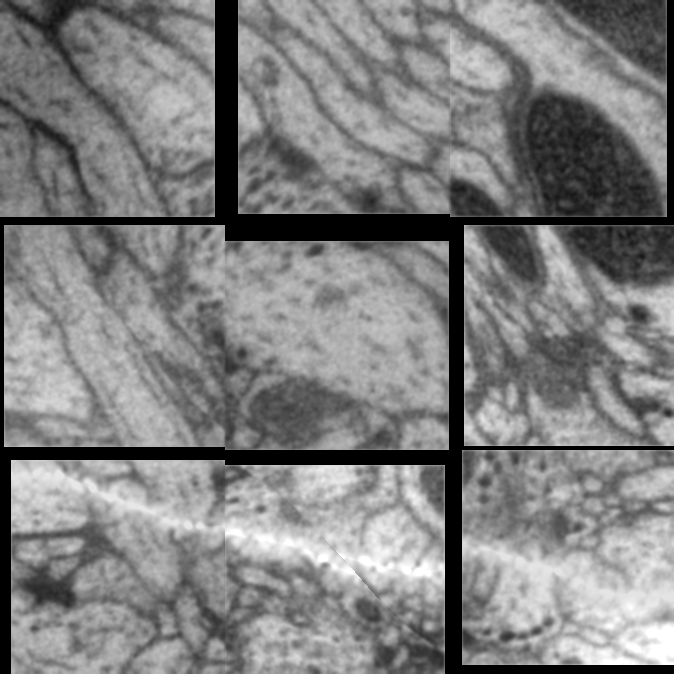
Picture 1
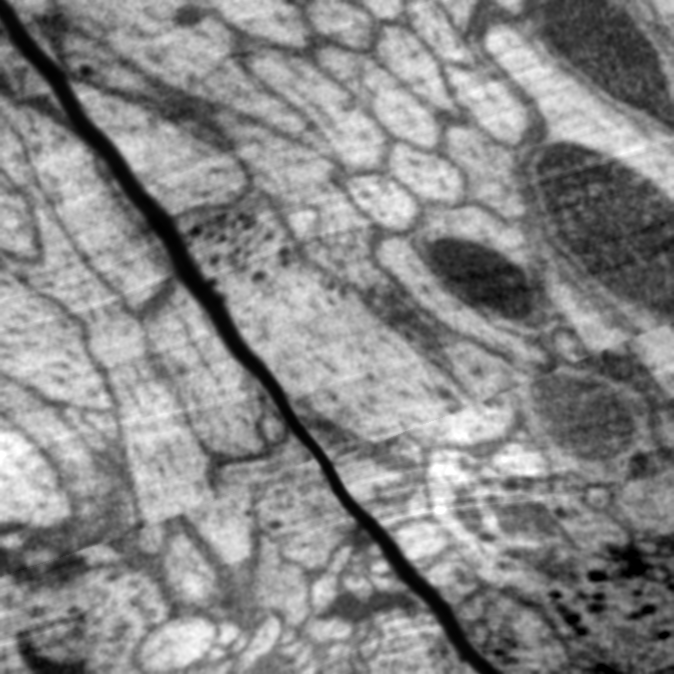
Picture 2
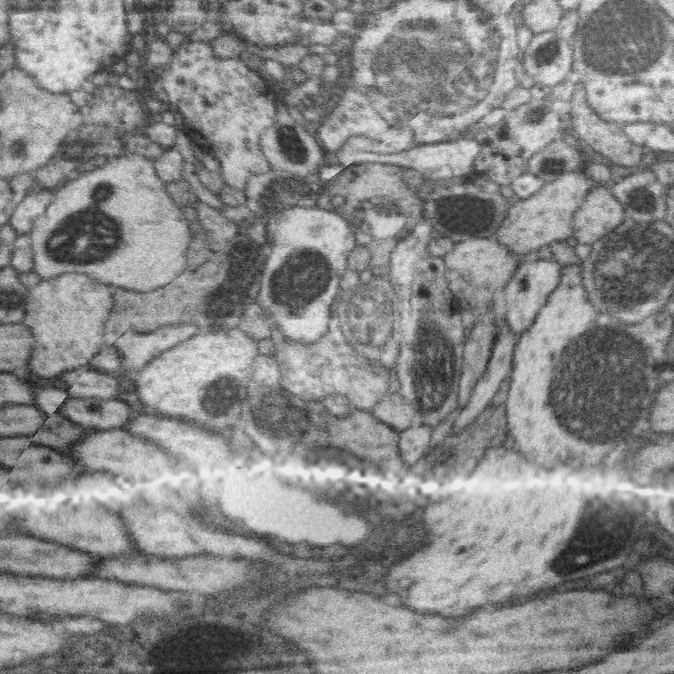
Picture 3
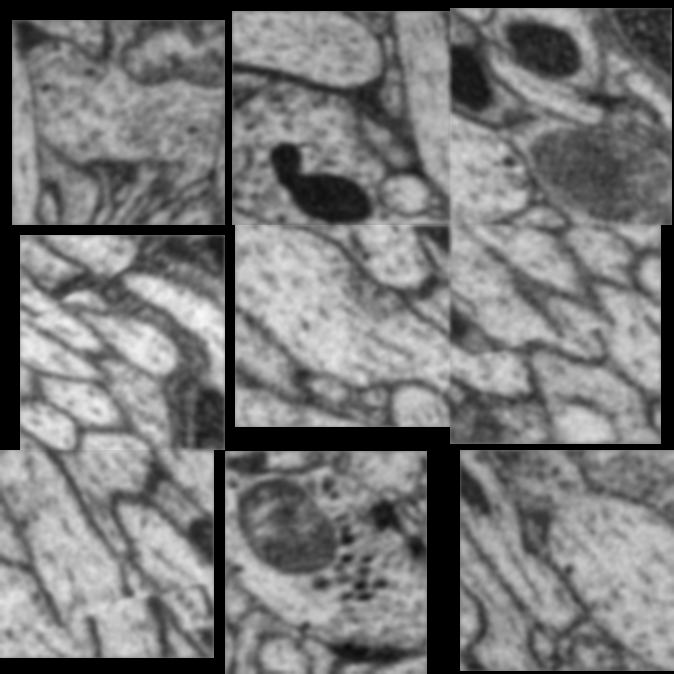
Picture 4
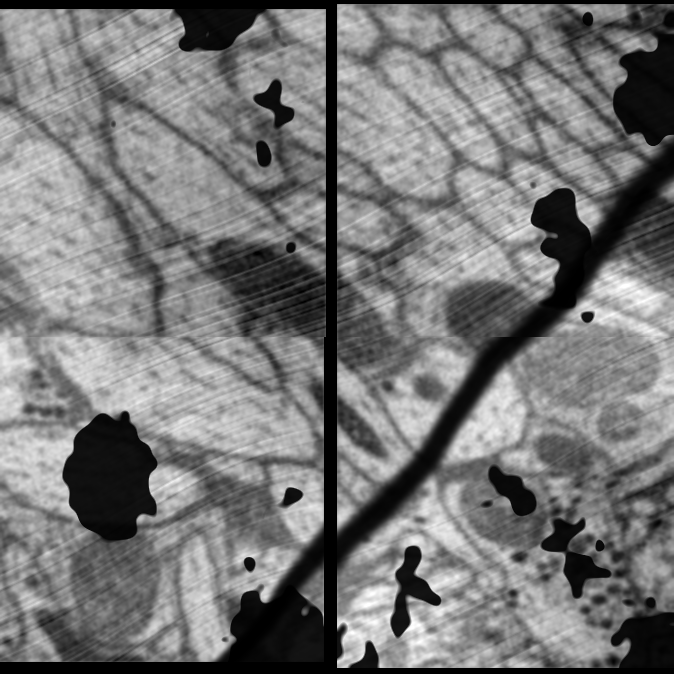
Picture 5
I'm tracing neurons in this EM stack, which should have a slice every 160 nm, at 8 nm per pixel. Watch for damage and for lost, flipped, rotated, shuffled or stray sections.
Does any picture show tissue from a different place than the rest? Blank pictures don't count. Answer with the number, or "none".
3

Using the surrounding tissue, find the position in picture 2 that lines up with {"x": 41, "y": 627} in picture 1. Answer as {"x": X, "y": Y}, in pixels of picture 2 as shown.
{"x": 19, "y": 626}

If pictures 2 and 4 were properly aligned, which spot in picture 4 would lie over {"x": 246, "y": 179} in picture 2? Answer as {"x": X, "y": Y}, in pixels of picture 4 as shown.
{"x": 509, "y": 371}

